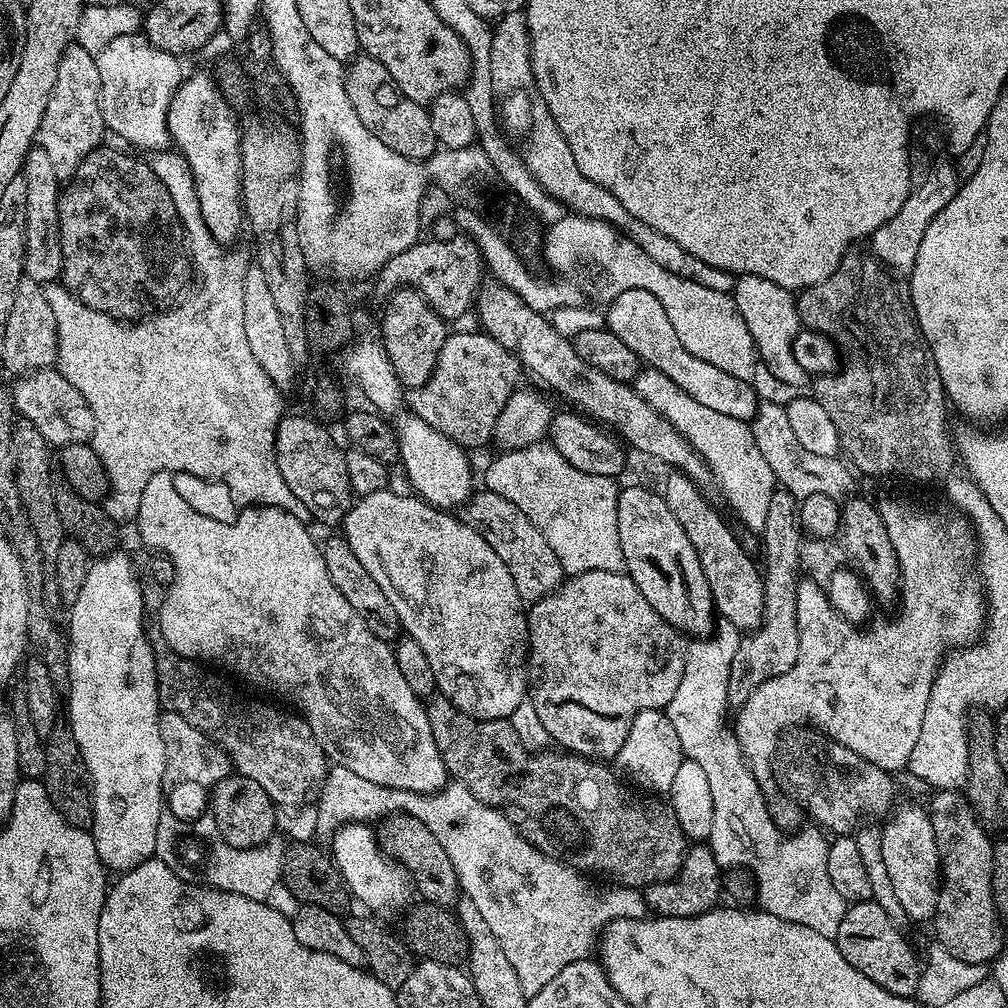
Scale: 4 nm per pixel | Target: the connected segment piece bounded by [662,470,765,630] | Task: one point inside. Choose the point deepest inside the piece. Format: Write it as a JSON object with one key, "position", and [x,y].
{"position":[737,587]}

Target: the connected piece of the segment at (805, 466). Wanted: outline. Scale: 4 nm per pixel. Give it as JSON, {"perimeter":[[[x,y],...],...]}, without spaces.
{"perimeter":[[[763,401],[750,427],[755,444],[762,452],[773,475],[793,496],[803,499],[812,494],[824,493],[831,496],[840,494],[839,497],[844,498],[857,491],[851,472],[839,461],[839,457],[819,456],[802,448],[791,429],[786,409],[781,403],[778,405],[774,402]]]}

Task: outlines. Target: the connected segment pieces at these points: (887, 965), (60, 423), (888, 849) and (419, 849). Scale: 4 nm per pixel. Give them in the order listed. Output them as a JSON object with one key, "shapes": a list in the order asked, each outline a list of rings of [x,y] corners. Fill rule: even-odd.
{"shapes":[[[[871,898],[849,903],[844,909],[844,917],[834,937],[838,950],[858,974],[866,974],[874,986],[882,986],[895,996],[915,997],[918,980],[922,973],[921,961],[916,961],[916,952],[908,945],[901,929]]],[[[46,367],[29,373],[30,378],[13,385],[11,394],[15,411],[38,429],[45,441],[52,446],[63,446],[73,441],[82,424],[91,423],[91,412],[85,399],[70,382],[61,375],[59,369]]],[[[908,804],[905,808],[897,807],[895,811],[887,817],[888,824],[883,825],[882,832],[882,861],[886,864],[887,873],[891,879],[891,885],[898,896],[899,902],[905,911],[907,919],[931,921],[936,915],[936,903],[940,897],[940,882],[942,873],[940,871],[940,855],[938,846],[934,842],[934,830],[928,817],[927,811],[922,807],[915,808]]],[[[398,812],[394,818],[385,819],[381,824],[384,824],[378,828],[381,852],[407,871],[415,891],[417,888],[427,903],[441,906],[455,905],[458,900],[456,871],[450,858],[446,858],[446,850],[442,850],[438,838],[434,838],[434,834],[426,830],[421,820],[407,816],[405,812]]]]}

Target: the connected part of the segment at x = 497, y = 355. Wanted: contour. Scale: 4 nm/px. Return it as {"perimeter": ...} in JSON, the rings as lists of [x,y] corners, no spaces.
{"perimeter":[[[453,331],[444,340],[432,376],[407,393],[407,407],[422,422],[457,444],[480,444],[491,437],[498,414],[514,391],[514,384],[508,381],[508,371],[517,364],[517,357],[487,332]]]}

